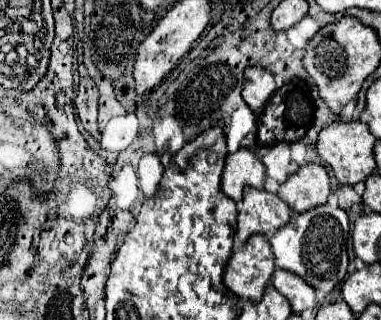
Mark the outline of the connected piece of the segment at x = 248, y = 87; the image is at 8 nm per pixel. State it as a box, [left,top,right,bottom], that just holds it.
[242,67,278,113]

